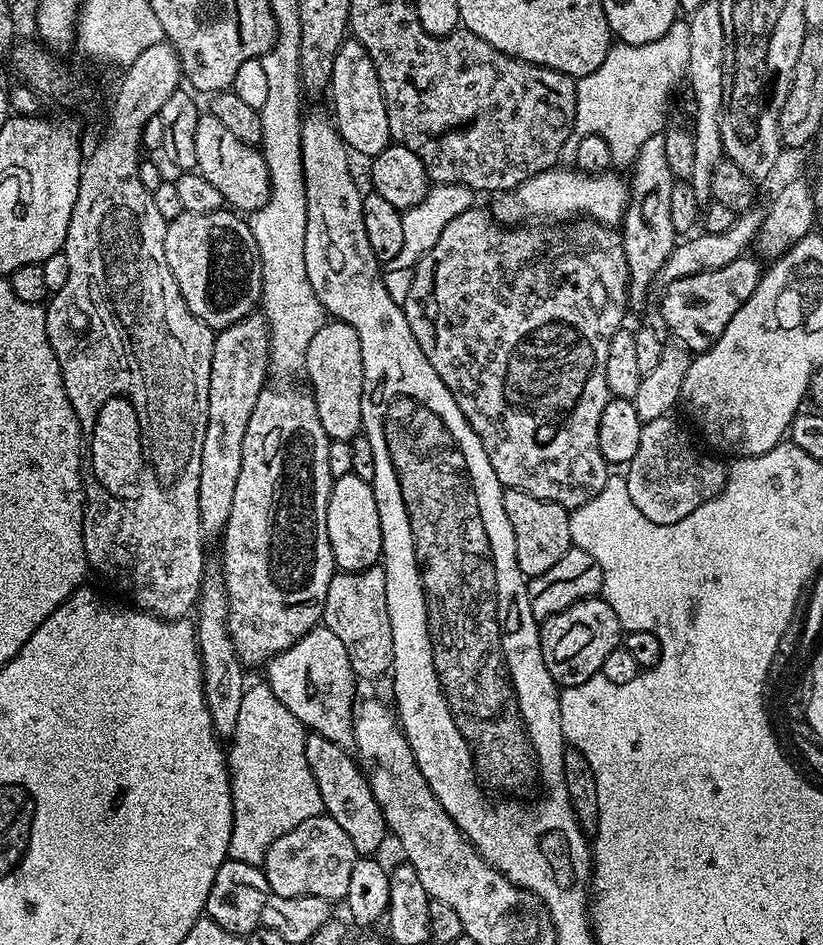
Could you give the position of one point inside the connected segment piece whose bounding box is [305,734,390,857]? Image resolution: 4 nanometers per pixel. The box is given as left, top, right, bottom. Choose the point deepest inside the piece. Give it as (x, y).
(347, 797)

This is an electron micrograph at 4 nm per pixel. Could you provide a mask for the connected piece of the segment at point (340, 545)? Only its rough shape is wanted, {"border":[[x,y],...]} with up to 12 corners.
{"border":[[353,472],[333,479],[326,534],[339,571],[384,554],[378,502]]}

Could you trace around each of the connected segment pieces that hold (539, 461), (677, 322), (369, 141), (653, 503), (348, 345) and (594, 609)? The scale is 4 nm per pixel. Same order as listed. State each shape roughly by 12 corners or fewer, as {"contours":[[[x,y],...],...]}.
{"contours":[[[474,206],[402,296],[501,484],[606,486],[624,237]],[[761,261],[678,278],[660,316],[689,353],[707,352],[754,294]],[[345,39],[327,91],[336,130],[371,158],[392,140],[370,54]],[[671,415],[644,424],[630,498],[673,524],[710,502],[728,468]],[[332,318],[303,371],[329,441],[362,432],[362,342]],[[603,597],[540,624],[543,661],[559,687],[599,673],[623,641]]]}

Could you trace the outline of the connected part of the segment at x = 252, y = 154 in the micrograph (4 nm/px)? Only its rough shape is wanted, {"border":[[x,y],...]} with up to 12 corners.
{"border":[[211,114],[194,130],[198,172],[240,214],[257,212],[270,174],[257,145]]}

